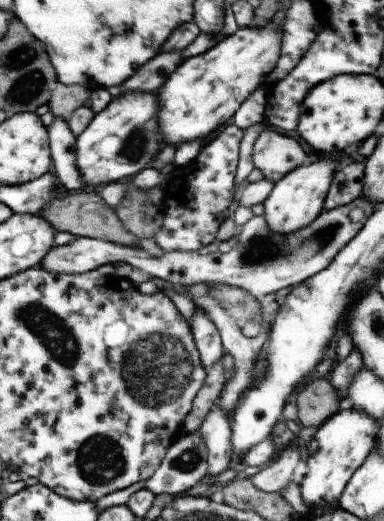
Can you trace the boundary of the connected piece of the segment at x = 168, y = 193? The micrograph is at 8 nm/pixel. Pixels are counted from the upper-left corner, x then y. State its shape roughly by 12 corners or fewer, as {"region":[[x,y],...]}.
{"region":[[227,123],[163,182],[163,252],[218,240],[245,130]]}

